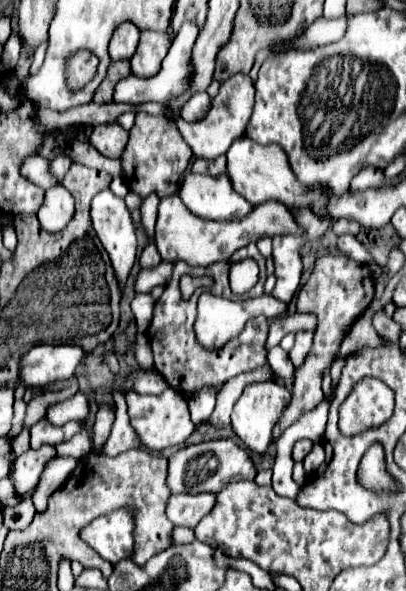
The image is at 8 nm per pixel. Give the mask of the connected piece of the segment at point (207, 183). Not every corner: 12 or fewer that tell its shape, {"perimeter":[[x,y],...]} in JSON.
{"perimeter":[[188,174],[178,196],[206,220],[240,220],[252,204],[218,178]]}

